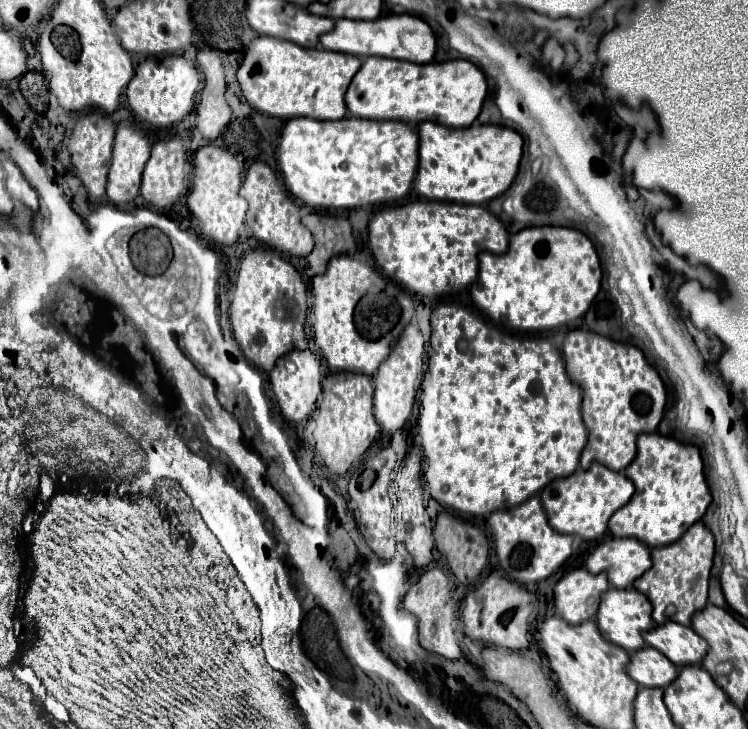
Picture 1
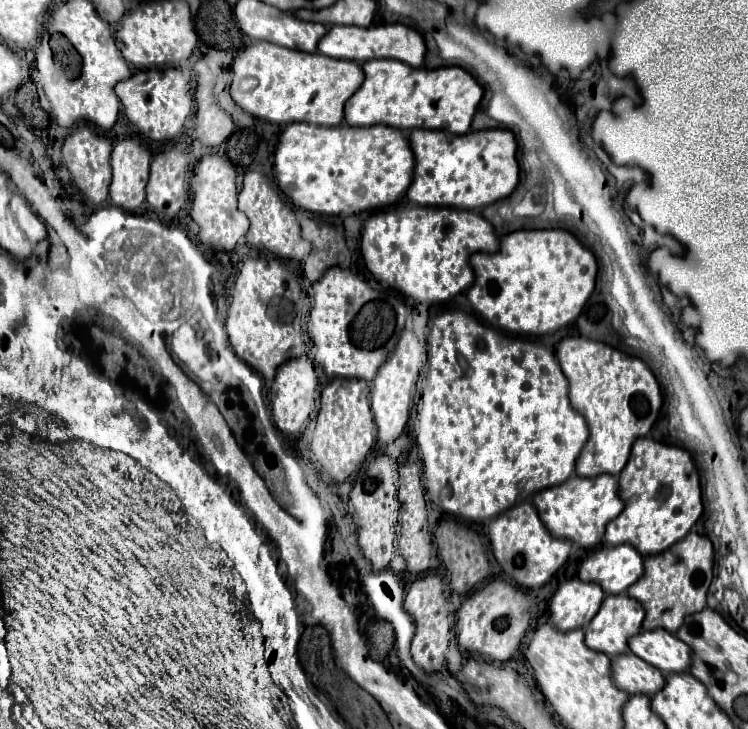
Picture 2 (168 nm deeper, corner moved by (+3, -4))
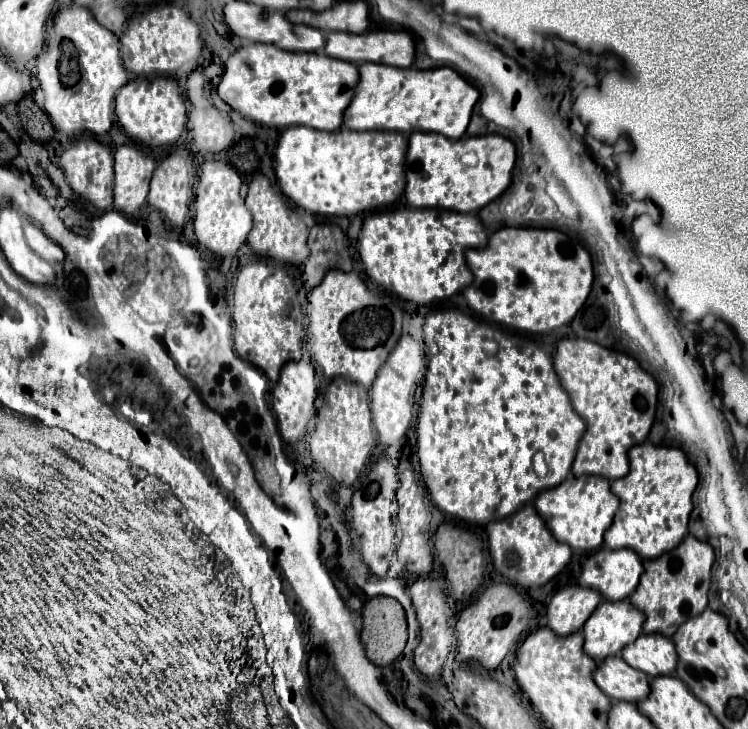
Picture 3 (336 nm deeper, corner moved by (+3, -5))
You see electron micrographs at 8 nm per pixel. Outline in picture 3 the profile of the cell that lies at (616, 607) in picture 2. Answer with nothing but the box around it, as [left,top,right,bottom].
[584,601,644,661]

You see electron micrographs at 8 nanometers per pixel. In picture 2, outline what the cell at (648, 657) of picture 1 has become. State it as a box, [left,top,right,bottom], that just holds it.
[612,652,666,696]

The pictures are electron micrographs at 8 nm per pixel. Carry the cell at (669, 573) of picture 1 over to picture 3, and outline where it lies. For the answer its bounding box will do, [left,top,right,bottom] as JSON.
[630,535,714,637]

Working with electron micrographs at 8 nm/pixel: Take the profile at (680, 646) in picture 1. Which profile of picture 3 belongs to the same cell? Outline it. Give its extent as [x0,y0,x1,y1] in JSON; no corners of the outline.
[620,633,678,677]

